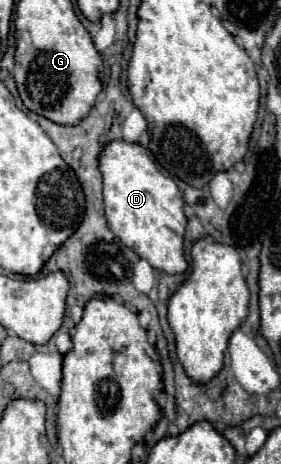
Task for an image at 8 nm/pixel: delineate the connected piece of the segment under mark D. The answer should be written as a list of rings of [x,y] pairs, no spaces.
[[[113,140],[99,154],[99,172],[103,176],[103,204],[105,218],[139,258],[145,258],[153,268],[167,274],[181,274],[187,268],[183,256],[183,232],[187,216],[183,212],[181,190],[172,177],[162,174],[149,151],[141,144]]]

